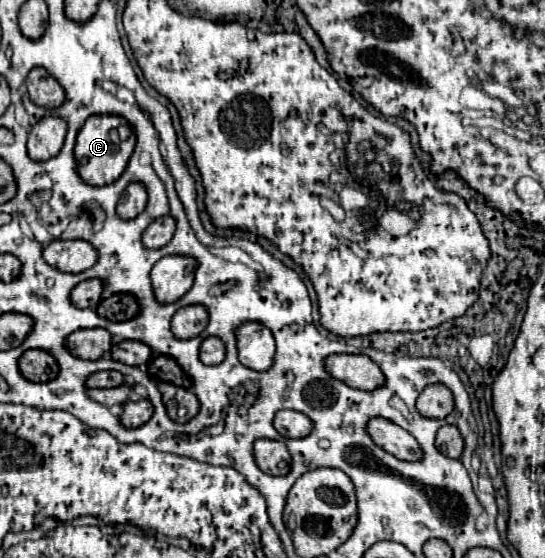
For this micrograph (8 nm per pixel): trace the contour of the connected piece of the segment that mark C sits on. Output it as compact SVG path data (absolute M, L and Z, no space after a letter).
M90 115L84 123L84 127L80 129L78 137L76 137L76 147L74 147L74 155L76 155L76 169L78 175L90 183L90 185L108 185L112 181L116 181L122 171L128 165L128 159L134 151L136 139L126 139L122 141L118 137L118 125L124 119L118 115Z

